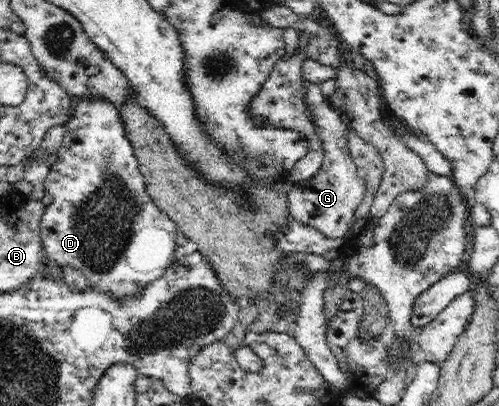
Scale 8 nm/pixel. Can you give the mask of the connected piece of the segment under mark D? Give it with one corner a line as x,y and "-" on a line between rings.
83,95
83,97
76,100
73,106
73,115
66,121
64,138
62,144
58,149
56,156
57,161
50,166
50,172
44,179
43,185
47,193
51,195
52,203
49,204
42,215
40,221
40,238
48,255
48,259
57,262
59,266
71,266
79,269
85,274
85,278
89,280
89,286
99,290
109,296
117,299
130,298
131,296
138,296
140,291
145,286
161,277
165,270
172,264
174,260
174,251
177,249
177,227
176,223
163,213
159,206
152,200
152,197
146,192
145,178
140,172
137,158
134,154
133,146
126,137
125,126
118,113
119,107
109,102
103,97
91,97
90,95

